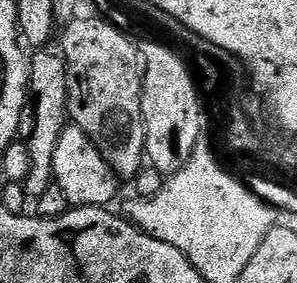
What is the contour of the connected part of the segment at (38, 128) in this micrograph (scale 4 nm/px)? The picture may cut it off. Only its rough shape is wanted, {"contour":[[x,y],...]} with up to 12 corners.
{"contour":[[33,50],[28,81],[36,116],[26,136],[32,168],[23,186],[53,186],[58,137],[69,126],[66,65]]}

